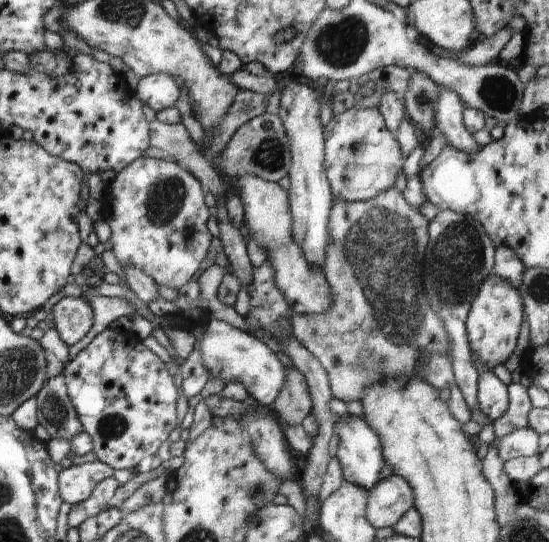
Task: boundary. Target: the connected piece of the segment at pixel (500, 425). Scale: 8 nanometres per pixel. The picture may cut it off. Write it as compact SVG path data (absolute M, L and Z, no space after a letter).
M522 384L507 385L509 391L509 406L506 413L493 421L496 438L503 438L511 431L525 428L529 425L528 414L533 408L527 389Z

